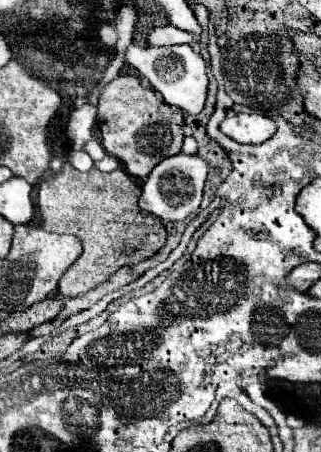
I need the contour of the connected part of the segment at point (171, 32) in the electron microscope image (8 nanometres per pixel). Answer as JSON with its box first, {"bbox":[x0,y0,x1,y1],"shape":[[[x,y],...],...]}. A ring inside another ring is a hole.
{"bbox":[148,26,194,46],"shape":[[[174,26],[156,28],[148,36],[150,46],[172,46],[172,44],[192,44],[192,42],[194,42],[194,34],[180,30],[180,28],[174,28]]]}

